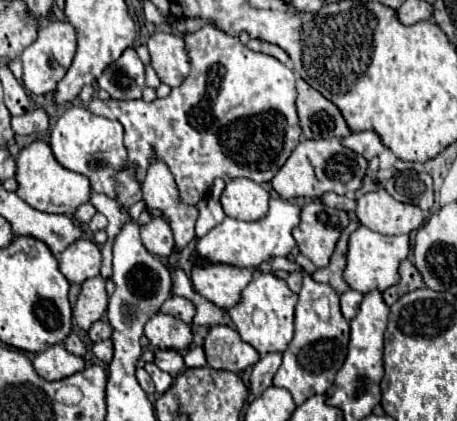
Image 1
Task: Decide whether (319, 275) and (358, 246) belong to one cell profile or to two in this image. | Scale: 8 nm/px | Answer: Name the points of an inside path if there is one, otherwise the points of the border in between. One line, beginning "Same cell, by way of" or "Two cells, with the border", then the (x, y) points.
Two cells, with the border (350, 289), (349, 284), (343, 278), (346, 268), (348, 241), (350, 235), (360, 225)

